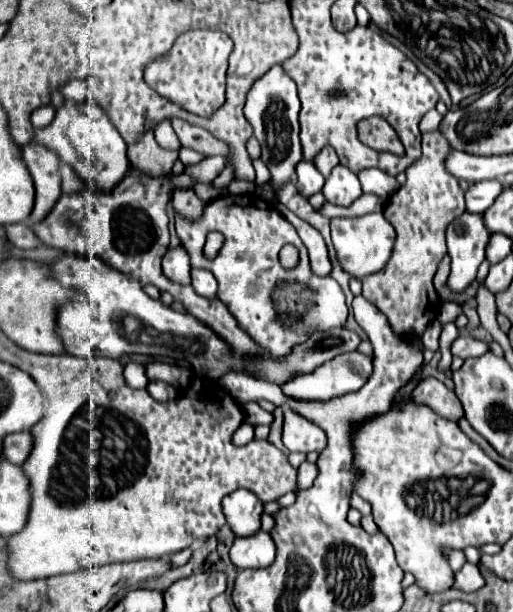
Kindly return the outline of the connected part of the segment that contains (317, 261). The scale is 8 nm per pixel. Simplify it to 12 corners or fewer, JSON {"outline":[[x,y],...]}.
{"outline":[[284,205],[280,213],[296,227],[308,247],[312,271],[320,277],[332,271],[322,235]]}

